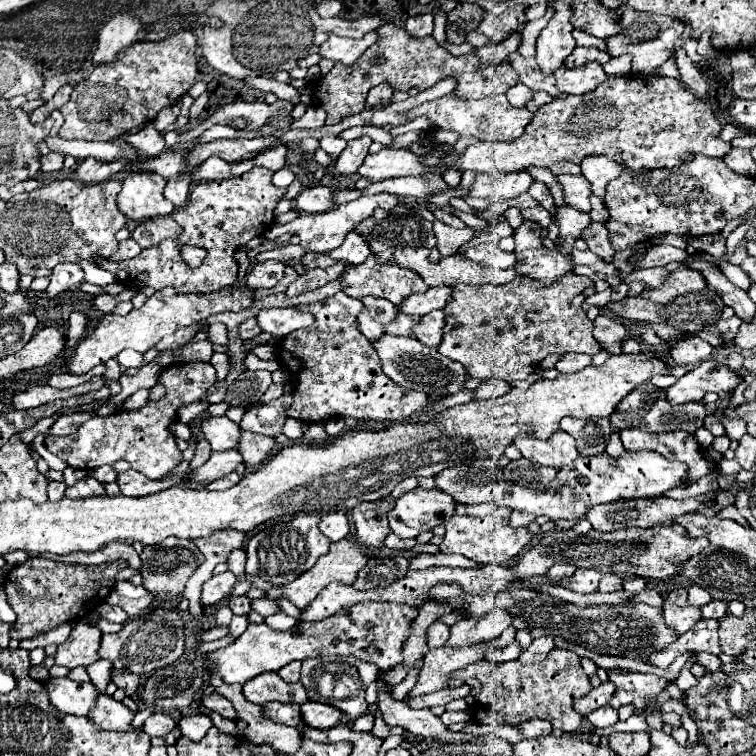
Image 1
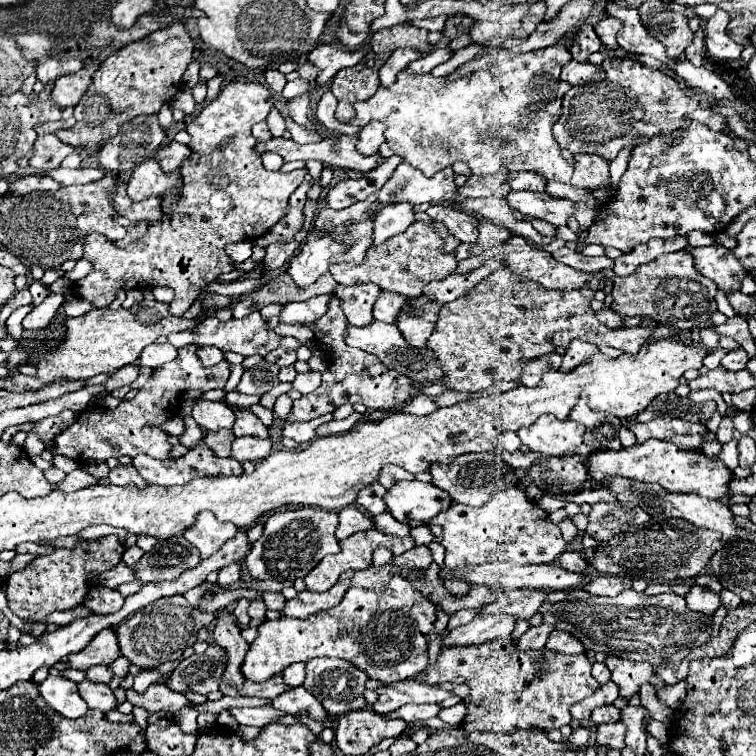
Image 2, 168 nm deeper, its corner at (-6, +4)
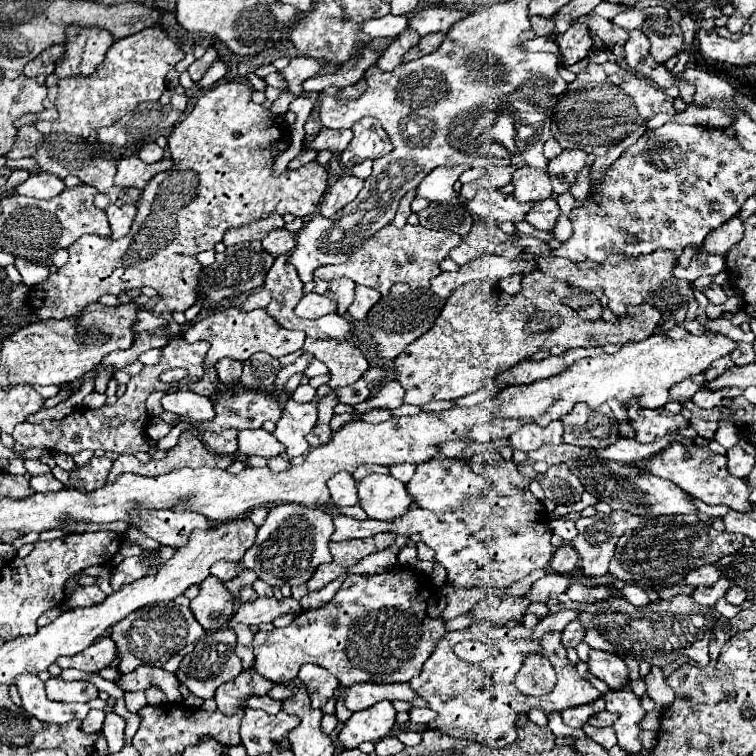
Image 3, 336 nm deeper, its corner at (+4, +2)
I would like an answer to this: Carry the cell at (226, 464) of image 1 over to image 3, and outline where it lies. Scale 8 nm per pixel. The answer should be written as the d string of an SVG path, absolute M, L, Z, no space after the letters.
M253 429L253 431L241 431L239 433L239 455L261 455L261 457L273 457L281 455L285 451L285 445L279 443L273 433L267 433L265 429Z

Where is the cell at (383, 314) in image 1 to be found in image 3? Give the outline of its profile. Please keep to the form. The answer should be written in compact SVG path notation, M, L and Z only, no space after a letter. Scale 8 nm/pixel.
M313 279L315 281L315 293L319 295L325 295L333 301L337 301L339 305L339 315L345 315L349 305L353 303L353 289L355 289L355 283L349 281L349 279L331 279L331 281L323 281L323 279Z

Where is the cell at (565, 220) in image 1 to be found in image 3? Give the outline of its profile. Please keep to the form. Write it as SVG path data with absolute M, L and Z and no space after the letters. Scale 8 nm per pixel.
M479 189L477 195L467 203L469 213L477 213L479 217L495 223L523 221L523 215L527 215L531 207L533 203L521 203L513 199L513 195L505 195L499 189Z

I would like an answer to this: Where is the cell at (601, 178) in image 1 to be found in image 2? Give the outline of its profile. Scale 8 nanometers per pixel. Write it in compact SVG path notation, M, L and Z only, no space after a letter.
M575 155L575 183L591 189L607 187L609 163L601 161L599 155Z

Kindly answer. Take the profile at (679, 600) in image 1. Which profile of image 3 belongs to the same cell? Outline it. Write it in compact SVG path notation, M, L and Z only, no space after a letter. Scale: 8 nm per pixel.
M719 577L717 583L709 585L709 587L697 587L695 593L693 593L693 599L699 603L699 605L705 605L705 607L713 607L717 599L721 599L731 587L731 581L727 577Z

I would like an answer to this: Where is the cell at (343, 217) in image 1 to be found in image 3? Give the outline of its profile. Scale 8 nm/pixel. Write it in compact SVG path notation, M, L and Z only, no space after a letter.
M467 165L433 169L417 187L417 197L425 197L431 203L460 203L459 194L453 191L453 183L467 169Z

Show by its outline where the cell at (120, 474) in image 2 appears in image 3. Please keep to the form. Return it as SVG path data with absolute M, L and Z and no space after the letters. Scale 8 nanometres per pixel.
M93 457L87 465L83 465L79 469L73 467L69 475L71 475L71 479L83 481L85 487L93 487L95 485L95 489L99 489L99 487L105 485L105 479L109 475L111 465L113 465L113 461L107 459L107 457Z

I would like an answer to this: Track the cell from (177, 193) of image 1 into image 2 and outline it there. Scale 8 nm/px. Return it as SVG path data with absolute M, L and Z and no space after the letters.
M169 141L169 145L161 147L157 153L157 161L161 163L165 173L177 173L179 167L183 165L183 161L187 161L191 157L191 149L187 145L181 145L177 141Z

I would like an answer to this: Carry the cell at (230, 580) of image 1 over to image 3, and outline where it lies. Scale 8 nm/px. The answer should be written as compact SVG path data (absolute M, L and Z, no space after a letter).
M217 561L211 567L211 575L215 575L221 581L229 581L237 577L237 573L239 573L239 563L231 563L231 561Z

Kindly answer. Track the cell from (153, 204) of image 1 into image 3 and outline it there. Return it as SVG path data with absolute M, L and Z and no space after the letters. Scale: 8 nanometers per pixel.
M165 151L163 159L157 161L157 163L143 163L137 155L127 155L123 157L119 163L117 163L117 177L115 177L115 183L119 187L137 187L137 189L143 189L145 183L159 171L165 171L169 169L171 165L171 155L169 151Z

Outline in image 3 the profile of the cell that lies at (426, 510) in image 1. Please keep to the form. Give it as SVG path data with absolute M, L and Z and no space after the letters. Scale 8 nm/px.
M367 475L357 481L357 491L359 505L371 519L393 521L413 505L405 485L391 475Z

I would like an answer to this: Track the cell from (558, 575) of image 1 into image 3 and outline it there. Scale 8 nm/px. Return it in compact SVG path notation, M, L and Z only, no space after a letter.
M565 543L565 545L561 545L557 551L555 551L555 555L553 555L553 559L551 559L551 569L555 571L555 573L561 573L561 575L569 575L569 573L573 573L575 569L577 569L577 563L579 563L579 555L569 543Z

